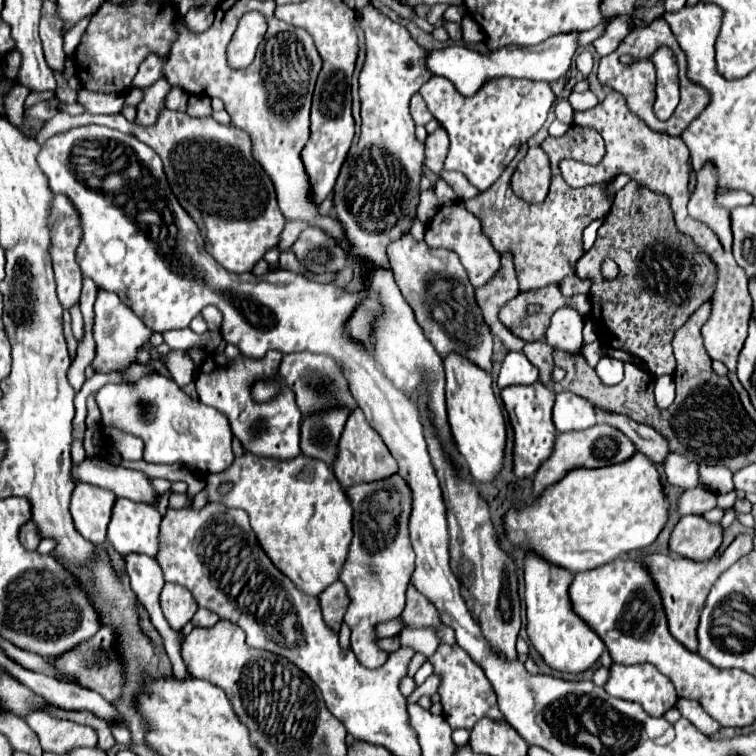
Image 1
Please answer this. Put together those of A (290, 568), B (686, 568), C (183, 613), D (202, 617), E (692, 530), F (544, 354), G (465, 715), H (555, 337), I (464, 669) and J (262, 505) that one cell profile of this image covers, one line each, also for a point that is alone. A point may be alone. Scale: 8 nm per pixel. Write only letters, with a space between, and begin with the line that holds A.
A J
B
C
D
E
F
G I
H

